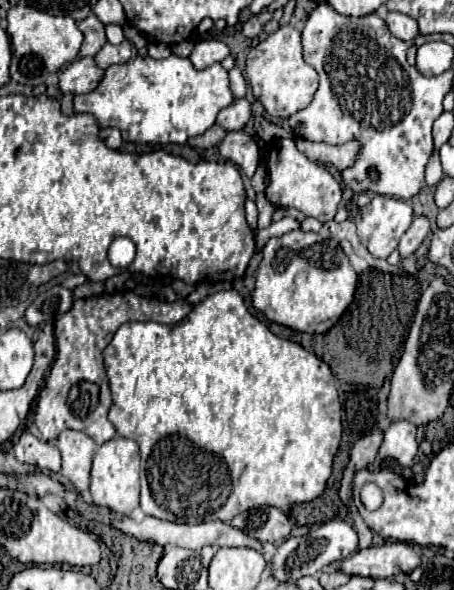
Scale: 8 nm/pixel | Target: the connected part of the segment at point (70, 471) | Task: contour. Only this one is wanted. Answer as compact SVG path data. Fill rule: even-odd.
M62 431L58 437L58 449L62 453L60 473L74 485L74 489L88 491L92 457L98 445L82 431Z

